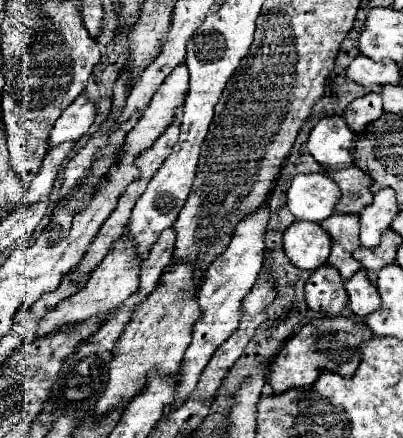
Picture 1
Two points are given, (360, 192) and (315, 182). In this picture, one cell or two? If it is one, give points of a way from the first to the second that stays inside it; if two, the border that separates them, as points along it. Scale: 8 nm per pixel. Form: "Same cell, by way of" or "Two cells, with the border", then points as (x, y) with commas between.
Two cells, with the border (326, 171), (336, 181), (342, 192), (341, 199), (336, 205), (337, 212)

